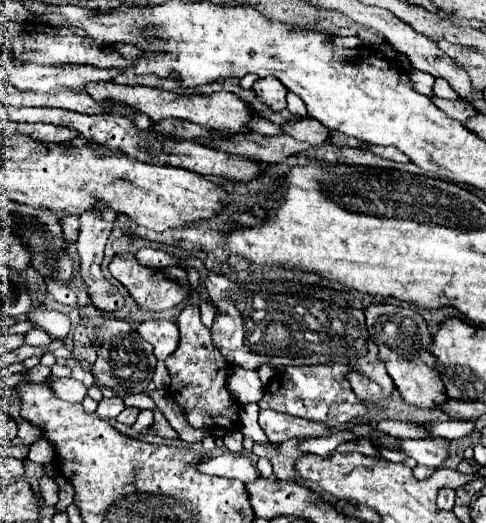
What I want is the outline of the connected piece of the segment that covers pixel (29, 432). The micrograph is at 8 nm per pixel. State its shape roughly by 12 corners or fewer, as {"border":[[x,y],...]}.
{"border":[[17,416],[19,444],[33,444],[41,438],[41,428]]}

